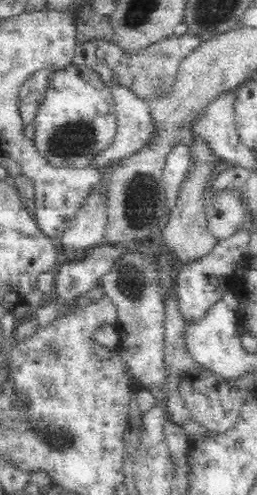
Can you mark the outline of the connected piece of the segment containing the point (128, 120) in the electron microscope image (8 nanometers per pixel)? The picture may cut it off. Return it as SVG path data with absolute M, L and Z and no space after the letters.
M114 75L108 76L104 84L110 89L117 114L117 134L113 143L101 152L97 160L97 168L108 165L112 158L122 158L132 150L140 148L150 132L150 115L148 101L138 97L128 87L116 80Z

